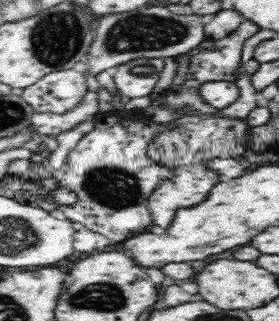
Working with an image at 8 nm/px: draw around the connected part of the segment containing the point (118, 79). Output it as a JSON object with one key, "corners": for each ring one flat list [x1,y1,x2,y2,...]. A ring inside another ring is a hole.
{"corners":[[137,58,112,70,115,86,125,96,149,96,161,76,164,62,161,58]]}

